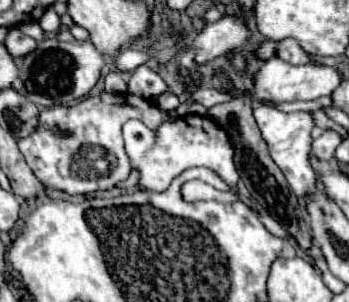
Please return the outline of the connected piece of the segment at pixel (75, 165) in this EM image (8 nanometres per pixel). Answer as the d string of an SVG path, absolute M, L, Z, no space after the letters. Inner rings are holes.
M101 92L99 96L85 98L75 106L45 108L39 116L39 128L31 136L19 140L19 150L35 176L53 190L63 190L67 194L111 190L131 172L131 160L125 154L121 140L121 126L129 118L139 118L155 130L163 122L163 112L155 102L145 98ZM53 128L69 128L71 132L67 136L59 136Z

